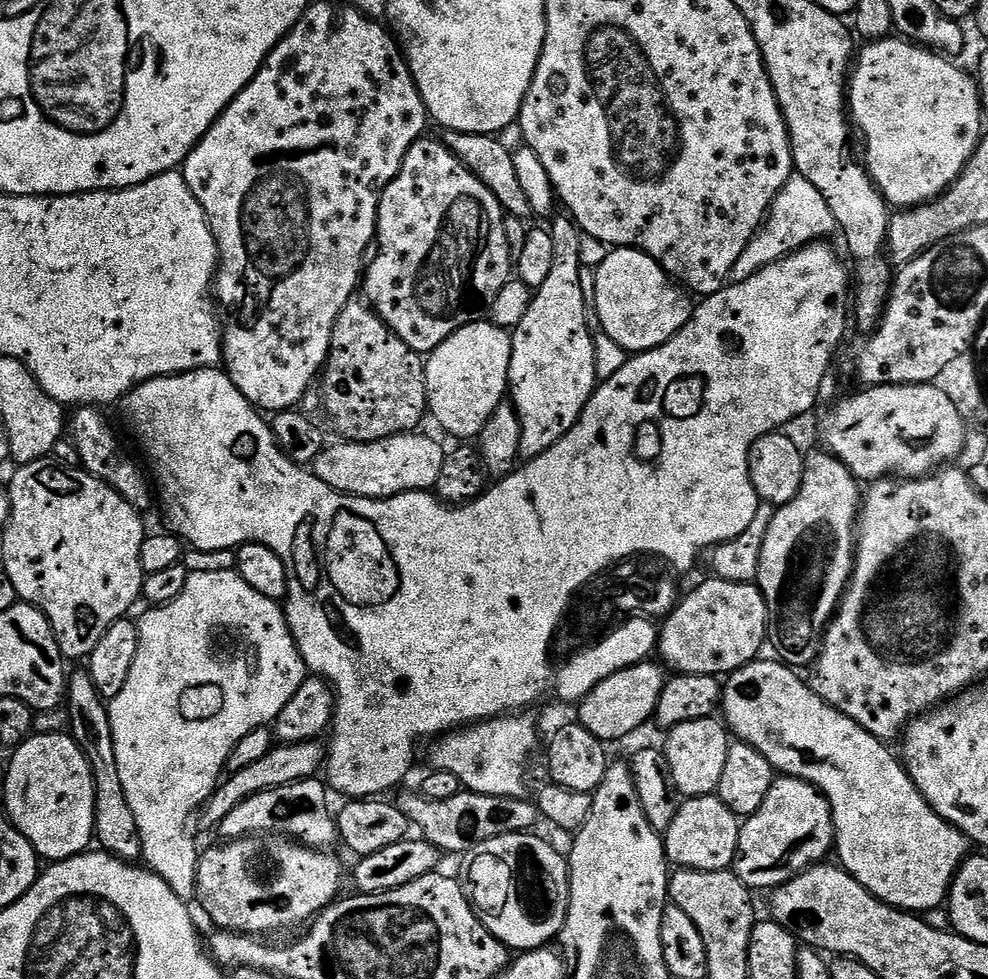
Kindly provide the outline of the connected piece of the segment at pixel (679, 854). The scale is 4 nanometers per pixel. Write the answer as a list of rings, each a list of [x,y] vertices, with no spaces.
[[[715,794],[685,799],[678,814],[674,814],[674,822],[670,822],[668,831],[662,836],[669,865],[680,870],[693,868],[707,872],[731,869],[738,850],[741,823],[741,817],[735,816],[730,806]]]

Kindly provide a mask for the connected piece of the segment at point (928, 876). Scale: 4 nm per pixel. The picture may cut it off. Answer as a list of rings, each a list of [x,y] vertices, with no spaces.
[[[757,658],[744,668],[739,668],[736,672],[731,673],[727,677],[726,683],[722,688],[722,716],[726,721],[727,727],[730,729],[731,735],[735,737],[741,744],[749,744],[754,746],[754,750],[761,752],[772,763],[773,769],[777,773],[793,776],[799,780],[805,780],[806,783],[815,786],[819,792],[824,793],[824,797],[828,800],[829,806],[832,808],[832,827],[834,829],[834,852],[840,855],[839,863],[844,871],[849,872],[853,878],[870,892],[870,894],[879,898],[884,904],[888,904],[891,908],[898,908],[902,912],[910,912],[913,914],[923,914],[932,908],[941,907],[947,901],[948,890],[952,887],[952,879],[956,876],[956,871],[960,869],[966,857],[970,852],[970,841],[968,837],[963,836],[957,828],[953,828],[951,824],[947,824],[941,816],[933,810],[922,798],[922,794],[914,786],[914,782],[908,777],[904,771],[903,763],[891,752],[889,745],[883,740],[874,738],[872,734],[866,730],[862,730],[862,726],[858,726],[856,722],[850,718],[846,718],[846,714],[842,714],[838,710],[834,710],[830,705],[813,690],[811,683],[799,680],[795,676],[797,673],[793,671],[789,665],[781,662],[779,659],[764,660],[765,658]]]

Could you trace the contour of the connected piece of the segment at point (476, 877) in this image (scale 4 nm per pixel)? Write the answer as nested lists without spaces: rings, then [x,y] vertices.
[[[532,832],[502,834],[502,838],[482,842],[467,857],[466,891],[476,915],[494,938],[520,954],[551,945],[563,930],[568,913],[565,853],[536,835]]]

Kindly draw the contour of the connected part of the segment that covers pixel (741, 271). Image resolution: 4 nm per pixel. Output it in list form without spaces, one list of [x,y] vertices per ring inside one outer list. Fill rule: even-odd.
[[[794,174],[774,198],[760,231],[748,243],[746,250],[742,250],[742,258],[738,258],[738,262],[734,262],[734,270],[730,277],[731,283],[746,282],[755,272],[762,271],[766,265],[772,264],[784,256],[789,256],[808,244],[823,241],[831,232],[836,231],[836,219],[834,214],[830,214],[830,206],[826,206],[826,198],[822,198],[822,194],[818,194],[818,186],[814,186],[812,183],[806,182],[806,178]]]

